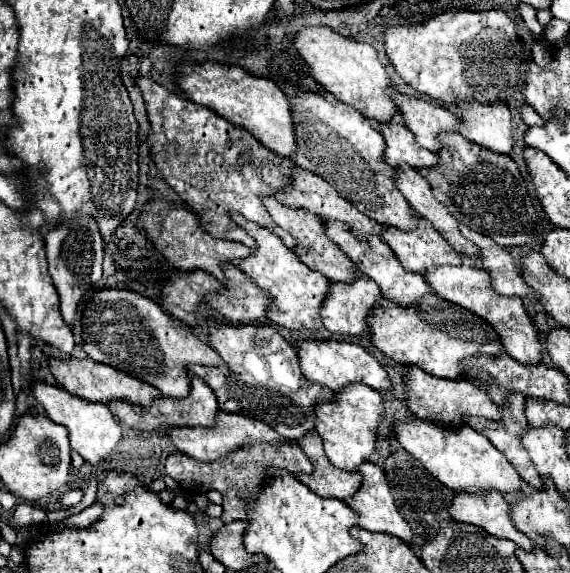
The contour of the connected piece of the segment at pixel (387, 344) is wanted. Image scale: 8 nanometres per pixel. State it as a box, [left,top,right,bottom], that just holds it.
[368,295,504,379]

